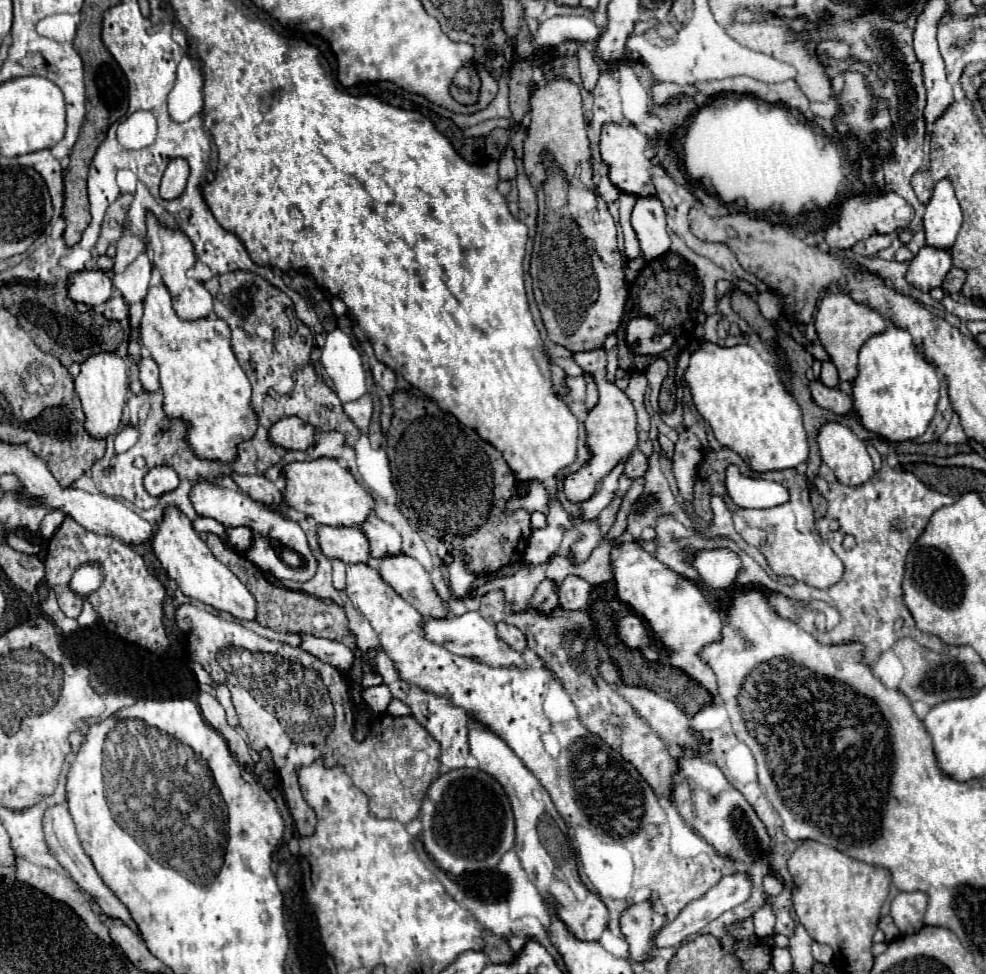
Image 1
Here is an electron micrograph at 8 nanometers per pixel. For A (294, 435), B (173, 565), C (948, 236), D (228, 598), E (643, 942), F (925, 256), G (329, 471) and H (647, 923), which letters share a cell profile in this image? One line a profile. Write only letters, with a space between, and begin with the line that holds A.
A
B D
C
E H
F
G

